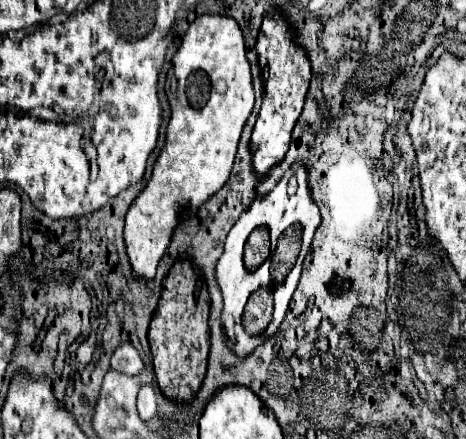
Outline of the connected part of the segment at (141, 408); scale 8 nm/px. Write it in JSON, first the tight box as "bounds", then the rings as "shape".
{"bounds":[136,386,158,420],"shape":[[[144,386],[136,400],[137,411],[142,420],[150,420],[156,416],[156,396],[158,392],[152,386]]]}

